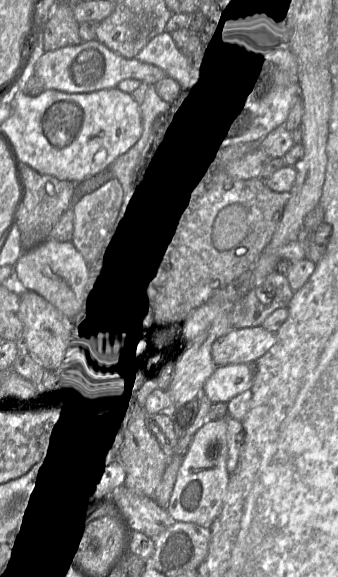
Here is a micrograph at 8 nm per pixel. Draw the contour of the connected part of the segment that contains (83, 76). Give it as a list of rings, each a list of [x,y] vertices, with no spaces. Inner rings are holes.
[[[97,40],[45,52],[41,52],[39,47],[34,57],[36,57],[36,61],[33,72],[42,81],[44,89],[66,93],[90,93],[112,88],[122,80],[129,78],[150,85],[155,84],[166,75],[165,71],[160,67],[141,62],[136,58],[122,57]]]

